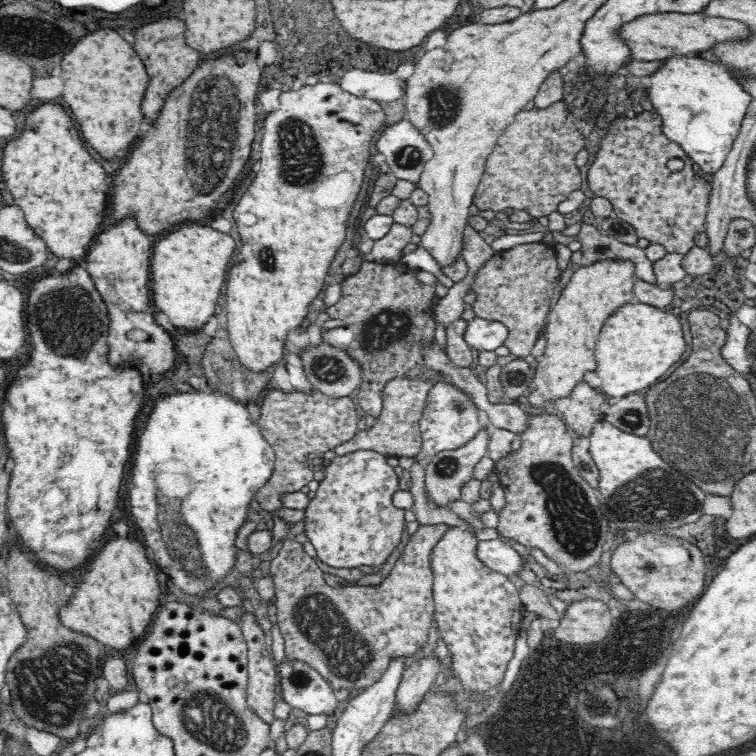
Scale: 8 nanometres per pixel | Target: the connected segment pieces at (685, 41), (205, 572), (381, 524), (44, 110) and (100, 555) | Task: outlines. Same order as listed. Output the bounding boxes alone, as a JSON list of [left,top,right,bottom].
[[615,13,747,61],[128,388,275,594],[303,449,405,568],[1,102,110,266],[59,534,160,652]]

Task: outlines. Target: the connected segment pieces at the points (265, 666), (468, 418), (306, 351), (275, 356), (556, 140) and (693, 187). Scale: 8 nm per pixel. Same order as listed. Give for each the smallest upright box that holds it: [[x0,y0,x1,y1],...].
[[234,602,276,724],[415,382,481,461],[299,340,362,398],[226,82,384,372],[473,101,586,218],[586,110,711,255]]

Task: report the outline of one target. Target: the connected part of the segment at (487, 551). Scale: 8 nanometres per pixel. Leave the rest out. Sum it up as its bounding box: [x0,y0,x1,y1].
[476,539,523,576]

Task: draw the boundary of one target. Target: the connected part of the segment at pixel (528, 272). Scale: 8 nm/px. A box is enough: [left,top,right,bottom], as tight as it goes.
[467,241,562,358]

